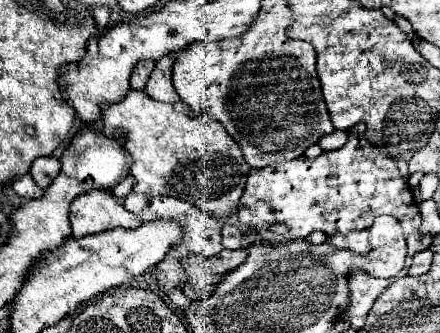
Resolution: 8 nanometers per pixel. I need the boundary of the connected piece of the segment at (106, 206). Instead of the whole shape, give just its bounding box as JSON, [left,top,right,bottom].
[70,190,142,238]

